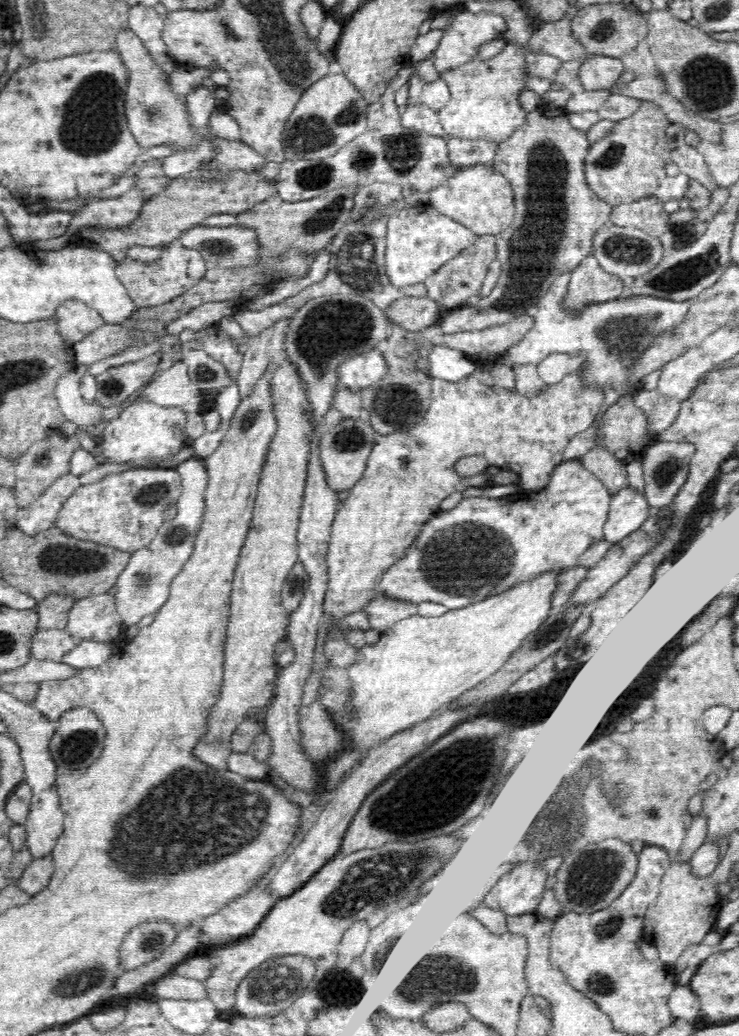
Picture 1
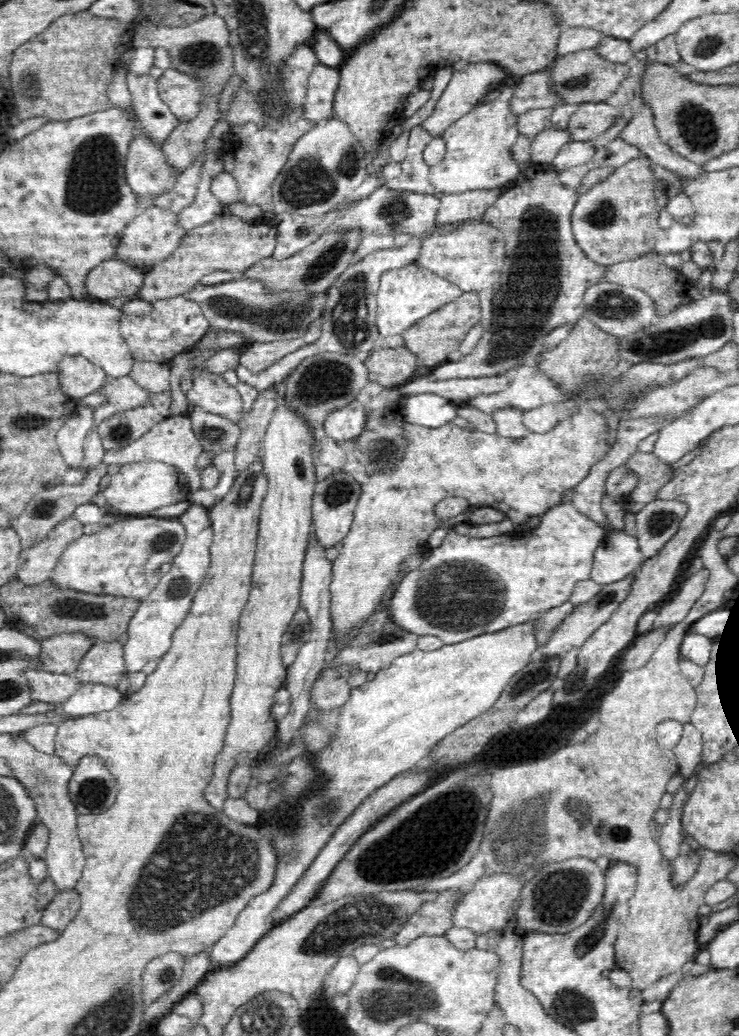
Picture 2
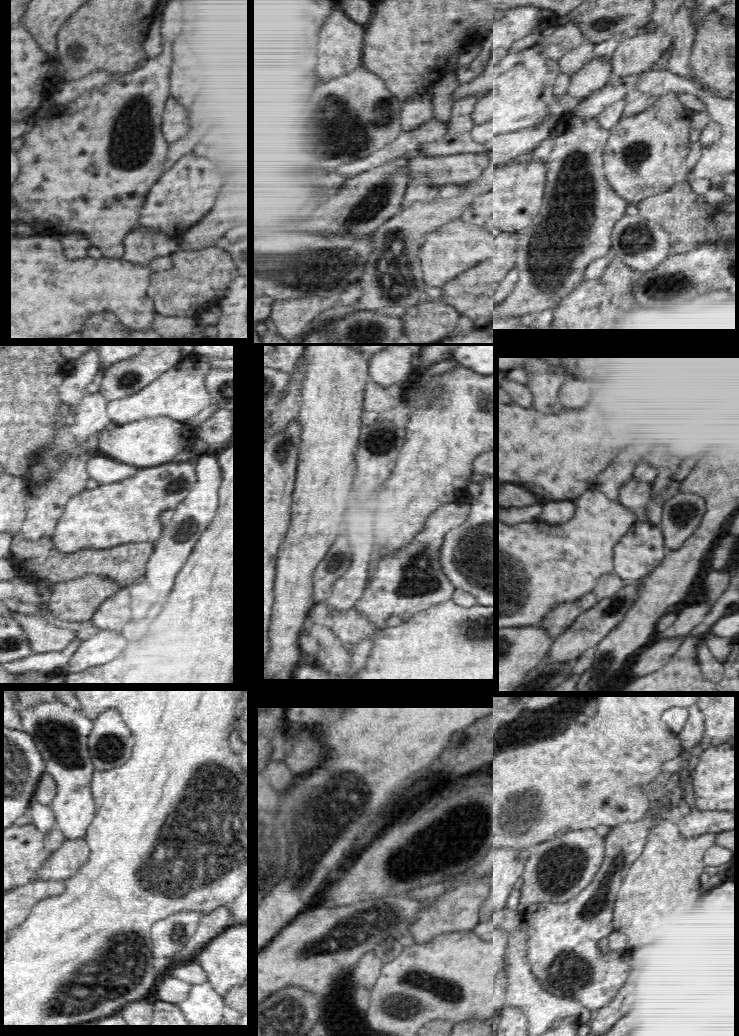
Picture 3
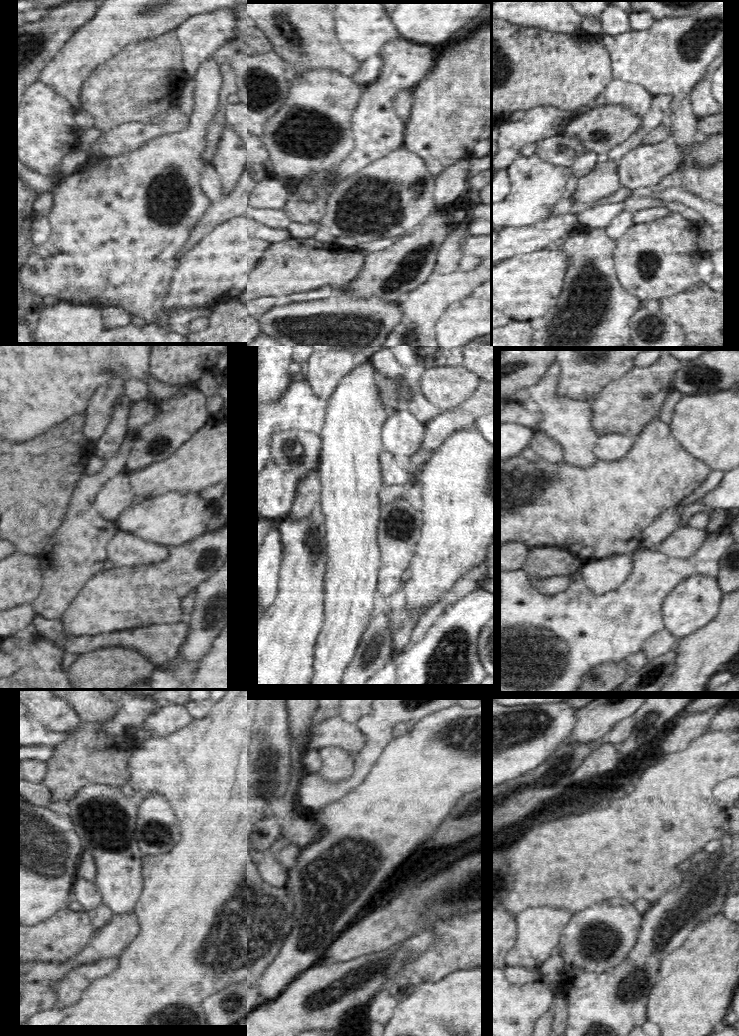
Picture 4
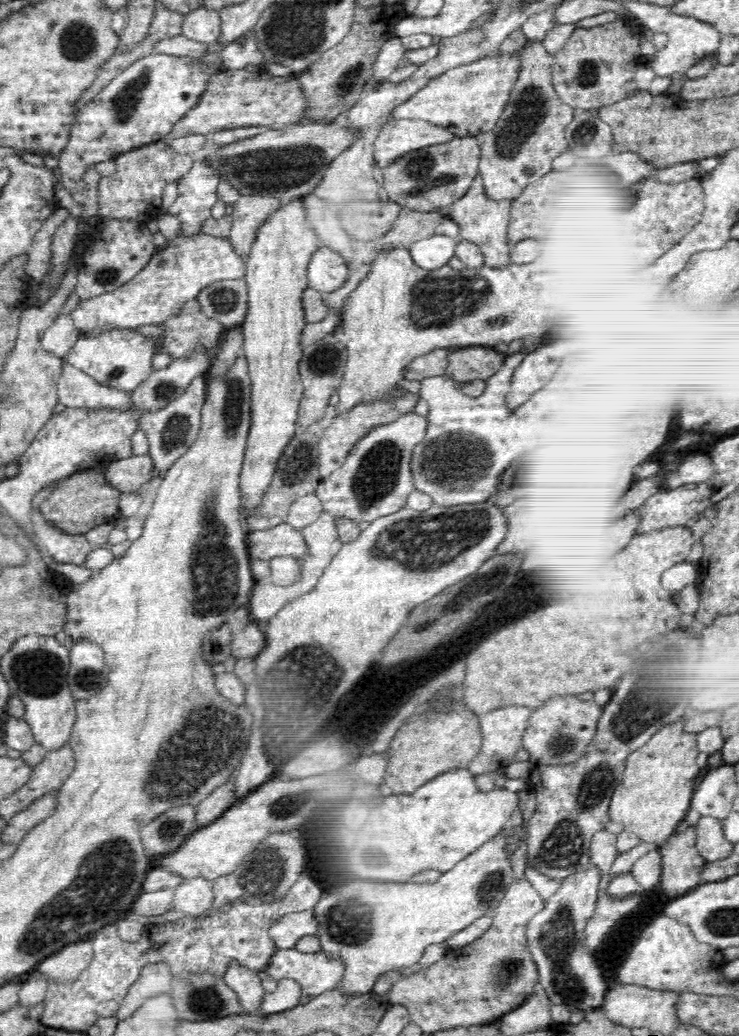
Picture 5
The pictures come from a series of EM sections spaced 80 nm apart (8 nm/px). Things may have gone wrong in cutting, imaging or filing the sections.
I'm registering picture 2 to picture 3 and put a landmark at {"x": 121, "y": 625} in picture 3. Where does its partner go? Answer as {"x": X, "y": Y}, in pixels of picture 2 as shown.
{"x": 115, "y": 675}

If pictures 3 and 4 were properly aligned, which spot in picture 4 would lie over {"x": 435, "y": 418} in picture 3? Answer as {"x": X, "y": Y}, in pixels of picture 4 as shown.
{"x": 453, "y": 498}

